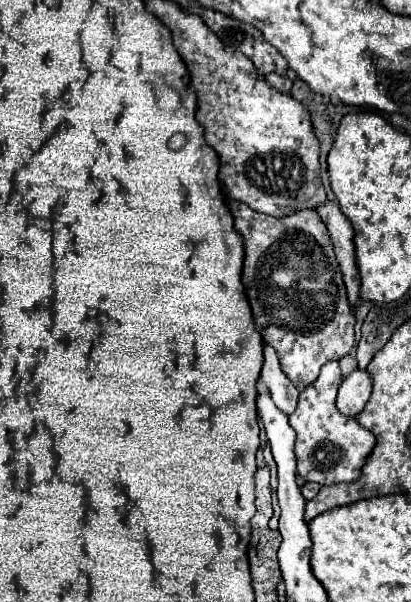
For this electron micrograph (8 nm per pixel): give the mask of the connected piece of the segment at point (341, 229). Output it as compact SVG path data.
M326 199L324 203L320 203L320 207L316 211L320 213L320 217L324 219L324 223L328 227L330 239L334 243L336 257L338 257L342 273L344 273L344 283L348 289L350 305L356 309L360 303L360 297L358 297L360 279L358 279L358 271L356 271L356 263L354 263L354 243L352 243L354 229L350 225L348 217L340 211L336 201Z

